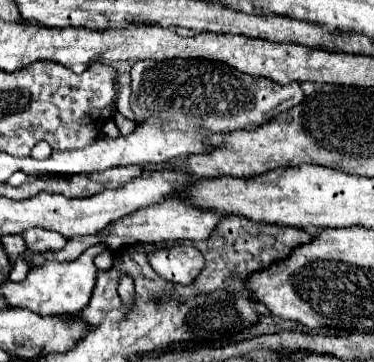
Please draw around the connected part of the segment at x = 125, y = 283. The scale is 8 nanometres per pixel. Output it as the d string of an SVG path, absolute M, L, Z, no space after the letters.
M123 275L121 283L119 283L119 297L121 297L121 301L123 301L123 307L131 311L131 309L133 309L135 290L133 279L127 277L127 275Z

